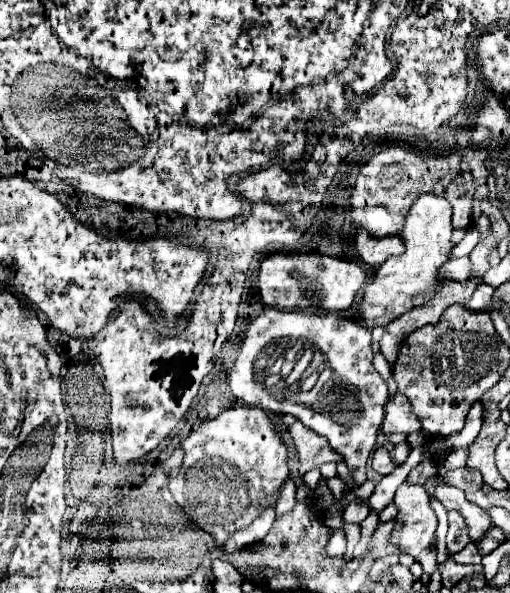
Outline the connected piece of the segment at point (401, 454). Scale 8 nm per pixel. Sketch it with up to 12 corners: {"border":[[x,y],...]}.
{"border":[[404,441],[393,448],[395,464],[403,464],[409,455],[408,443]]}

